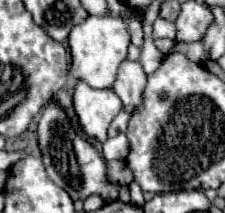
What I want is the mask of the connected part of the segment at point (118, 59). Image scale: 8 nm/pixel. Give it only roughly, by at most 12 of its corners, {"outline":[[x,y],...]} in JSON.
{"outline":[[89,17],[69,33],[71,75],[111,89],[127,59],[121,19]]}

